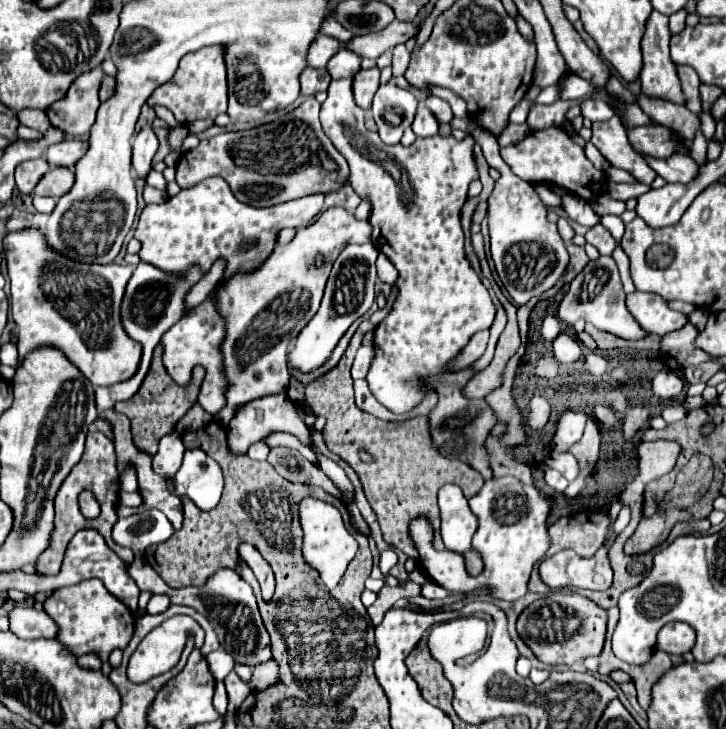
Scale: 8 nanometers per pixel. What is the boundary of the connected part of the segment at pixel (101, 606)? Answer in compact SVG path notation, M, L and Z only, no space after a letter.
M97 580L55 590L43 606L47 614L61 626L61 634L57 636L57 640L69 646L69 650L73 650L73 654L77 656L97 652L101 660L107 662L111 650L125 648L129 644L129 638L133 636L135 620L131 610L123 602L113 598L113 594L109 594L109 590L105 590L105 586L101 586L101 582Z

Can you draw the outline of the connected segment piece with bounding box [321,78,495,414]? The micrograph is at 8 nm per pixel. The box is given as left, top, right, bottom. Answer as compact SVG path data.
M331 80L327 90L327 100L321 106L321 126L329 136L333 146L345 156L351 168L349 182L353 190L361 196L367 196L371 204L369 224L373 226L373 244L383 252L391 264L397 268L399 278L395 280L397 298L389 314L375 328L375 358L367 374L367 384L373 396L393 414L405 414L413 410L425 398L425 390L431 390L429 382L423 382L429 376L447 372L449 360L453 360L479 330L491 328L495 318L495 306L487 288L481 284L477 272L471 268L471 262L465 256L465 238L461 228L461 208L467 200L467 190L473 180L479 178L477 164L473 158L471 136L455 140L453 136L431 136L417 138L411 146L387 146L381 142L377 132L371 132L363 124L365 112L355 104L351 80Z

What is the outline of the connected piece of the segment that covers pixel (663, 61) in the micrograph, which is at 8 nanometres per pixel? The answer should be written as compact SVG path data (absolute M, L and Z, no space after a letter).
M653 10L653 14L647 18L645 34L643 34L643 40L641 40L641 50L643 50L643 68L641 68L641 74L639 74L641 88L651 98L663 98L663 100L669 100L669 102L675 102L675 104L685 104L685 96L681 92L679 76L677 76L675 64L669 56L669 40L671 40L669 16L663 16L657 10Z

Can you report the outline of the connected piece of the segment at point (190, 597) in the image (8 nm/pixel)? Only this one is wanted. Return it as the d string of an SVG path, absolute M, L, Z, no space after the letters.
M135 558L133 564L129 566L129 576L135 580L135 584L141 590L147 590L151 594L167 594L171 598L171 604L185 604L201 612L205 618L215 628L215 634L219 636L221 648L227 650L237 664L247 664L247 666L257 666L261 662L267 662L273 658L271 646L269 646L269 632L263 626L263 620L257 610L257 602L253 596L251 586L239 578L237 572L233 570L219 570L215 576L207 580L205 586L189 586L189 588L169 588L163 578L141 558Z

